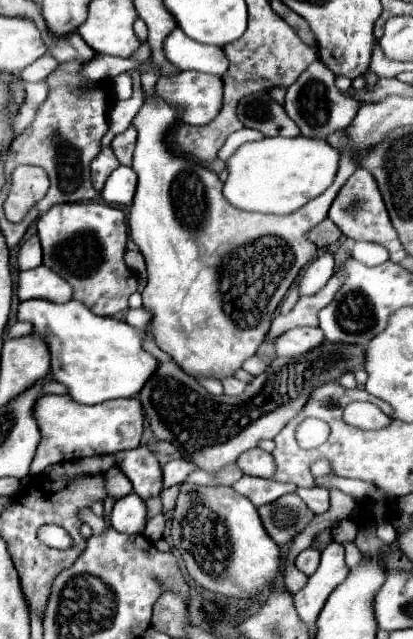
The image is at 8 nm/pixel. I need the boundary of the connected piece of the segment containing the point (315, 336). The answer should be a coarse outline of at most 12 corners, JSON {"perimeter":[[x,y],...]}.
{"perimeter":[[296,328],[276,342],[278,356],[300,356],[324,342],[320,328]]}

